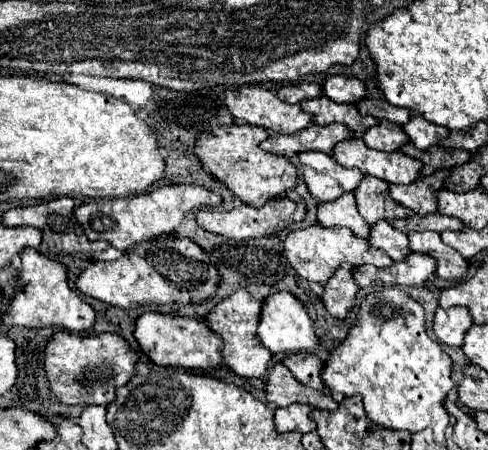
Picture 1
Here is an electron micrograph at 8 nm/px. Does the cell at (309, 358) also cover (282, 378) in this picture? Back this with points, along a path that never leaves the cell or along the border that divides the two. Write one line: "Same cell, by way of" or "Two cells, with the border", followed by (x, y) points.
Two cells, with the border (282, 361), (283, 365), (293, 373), (295, 379), (303, 383), (303, 385), (308, 385), (318, 392), (328, 391)

